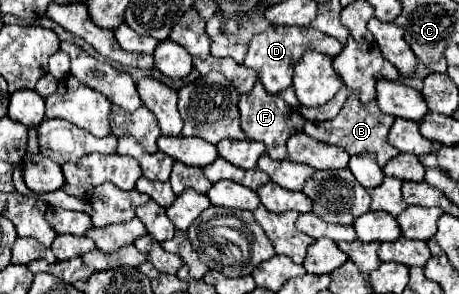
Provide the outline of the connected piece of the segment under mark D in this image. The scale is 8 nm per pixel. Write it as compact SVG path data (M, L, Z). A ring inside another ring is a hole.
M268 26L268 30L264 30L262 34L258 34L250 40L250 48L248 48L248 54L244 58L244 66L258 70L258 80L262 82L266 92L278 94L292 84L294 64L308 50L318 50L320 54L334 58L336 54L340 54L342 48L344 46L338 40L334 40L334 38L314 30L310 26L306 26L306 28L302 28L302 26L282 26L282 28L280 26Z

